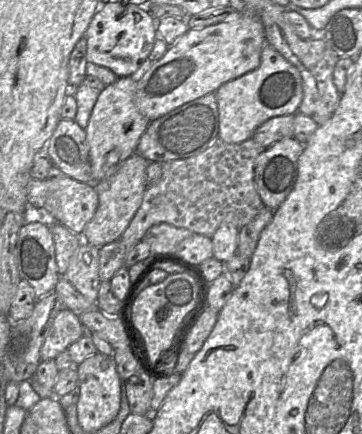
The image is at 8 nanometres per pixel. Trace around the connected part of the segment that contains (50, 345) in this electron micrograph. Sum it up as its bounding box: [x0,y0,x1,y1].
[41,309,86,360]

